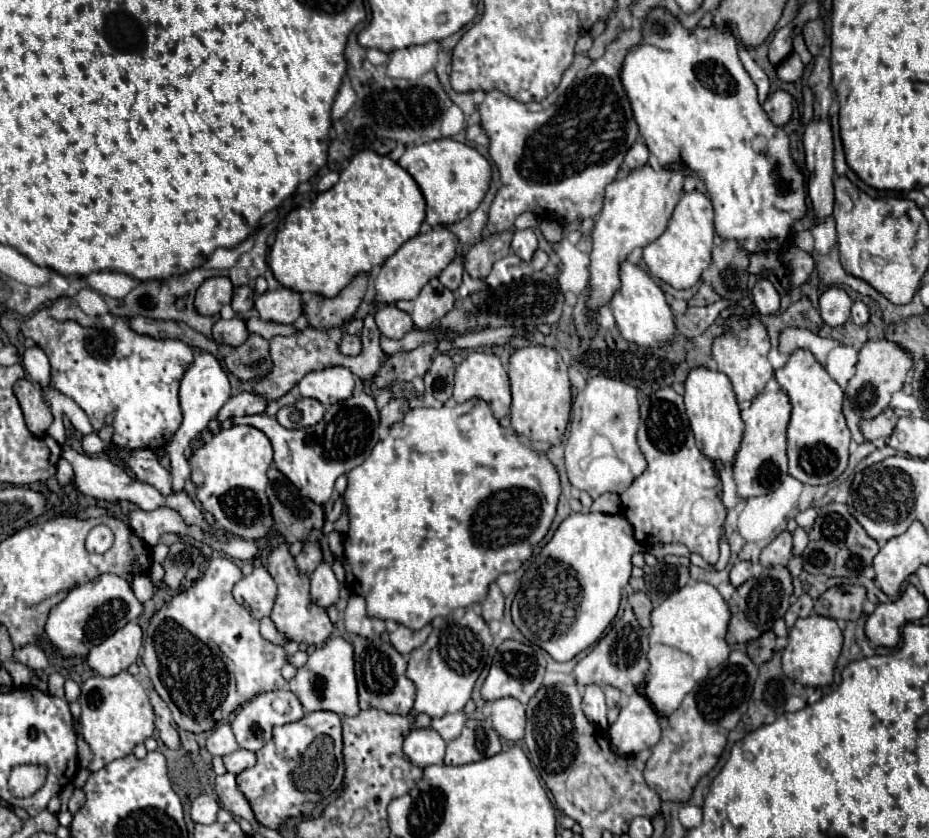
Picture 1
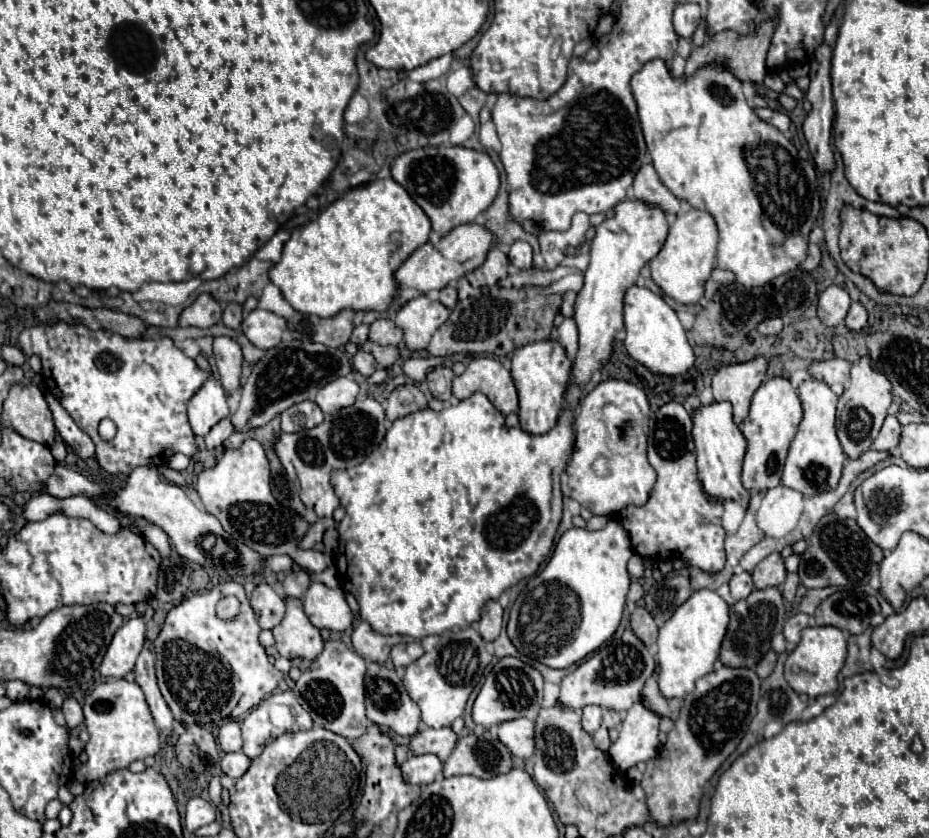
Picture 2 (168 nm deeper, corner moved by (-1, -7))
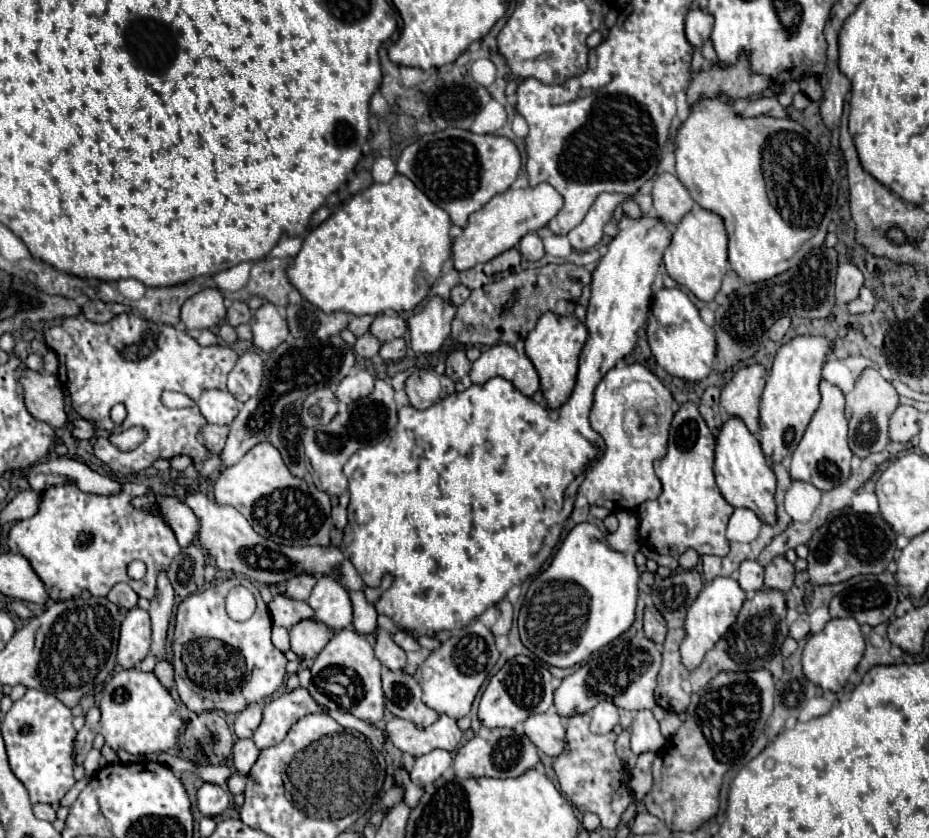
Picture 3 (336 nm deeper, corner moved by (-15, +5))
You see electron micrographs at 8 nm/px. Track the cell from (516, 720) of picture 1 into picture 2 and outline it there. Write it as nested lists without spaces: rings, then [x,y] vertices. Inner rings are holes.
[[[514,719],[498,727],[500,741],[520,759],[530,759],[534,755],[534,721]]]

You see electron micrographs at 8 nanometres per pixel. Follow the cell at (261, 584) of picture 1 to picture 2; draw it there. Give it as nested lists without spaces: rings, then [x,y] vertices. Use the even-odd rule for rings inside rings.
[[[260,583],[254,589],[250,605],[256,611],[256,617],[262,629],[274,629],[284,619],[284,613],[286,613],[284,599],[266,583]]]

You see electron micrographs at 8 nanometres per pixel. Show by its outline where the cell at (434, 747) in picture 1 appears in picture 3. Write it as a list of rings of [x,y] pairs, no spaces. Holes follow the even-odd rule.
[[[434,749],[432,753],[420,755],[414,761],[414,767],[410,771],[410,779],[416,785],[428,785],[432,781],[436,781],[448,767],[452,765],[452,753],[444,751],[444,749]]]

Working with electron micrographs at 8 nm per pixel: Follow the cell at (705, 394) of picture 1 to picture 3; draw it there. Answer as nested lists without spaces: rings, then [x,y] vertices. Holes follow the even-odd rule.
[[[728,417],[728,421],[718,431],[716,451],[714,451],[714,475],[722,497],[732,507],[748,507],[764,523],[776,521],[776,503],[774,503],[776,477],[760,451],[756,435],[750,433],[744,421],[740,421],[740,417]]]

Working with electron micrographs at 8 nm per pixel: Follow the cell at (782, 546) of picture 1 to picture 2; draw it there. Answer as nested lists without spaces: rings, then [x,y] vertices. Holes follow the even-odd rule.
[[[778,553],[768,555],[766,559],[762,559],[754,573],[754,587],[756,589],[766,589],[766,587],[782,587],[784,579],[786,579],[786,569],[784,569],[784,559]]]

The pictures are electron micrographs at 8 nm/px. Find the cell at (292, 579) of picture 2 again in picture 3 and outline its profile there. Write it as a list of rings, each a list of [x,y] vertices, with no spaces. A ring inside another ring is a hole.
[[[302,573],[300,577],[292,577],[286,583],[286,595],[292,597],[292,599],[306,601],[310,597],[314,585],[316,585],[316,577],[312,577],[310,573]]]

